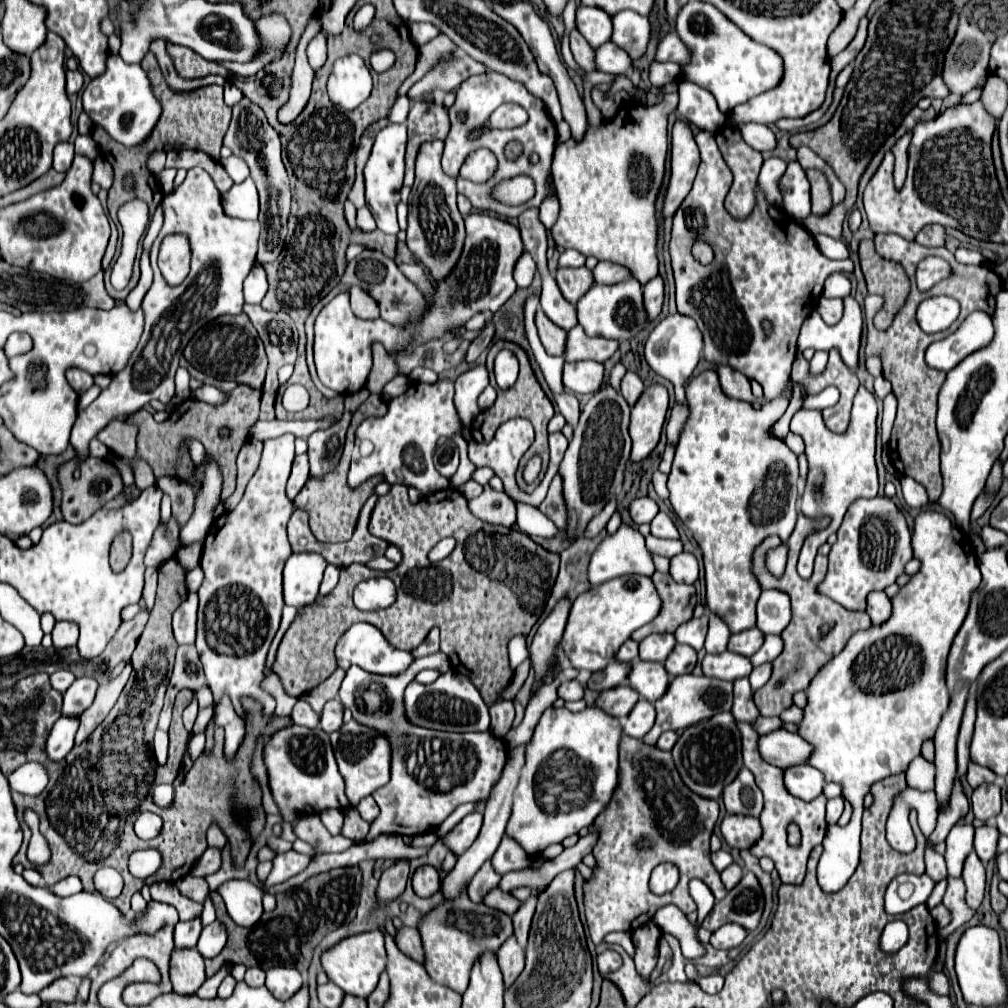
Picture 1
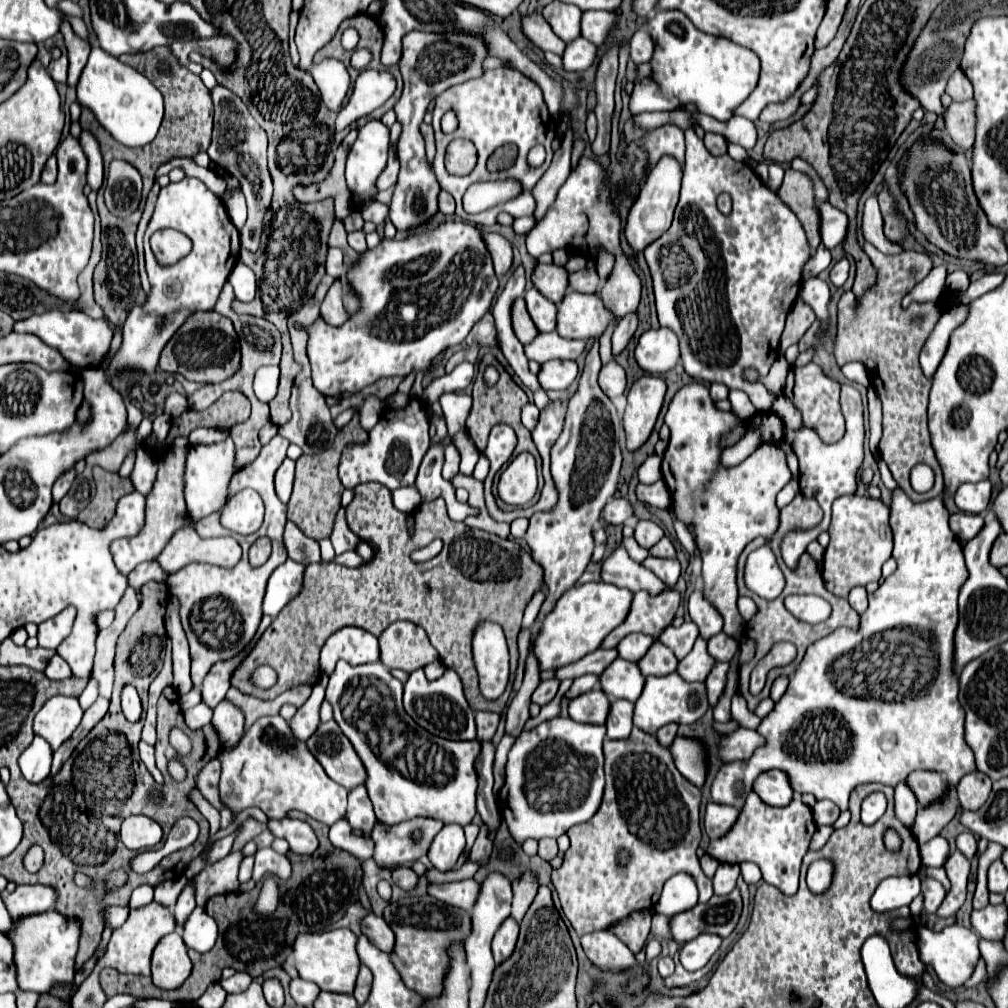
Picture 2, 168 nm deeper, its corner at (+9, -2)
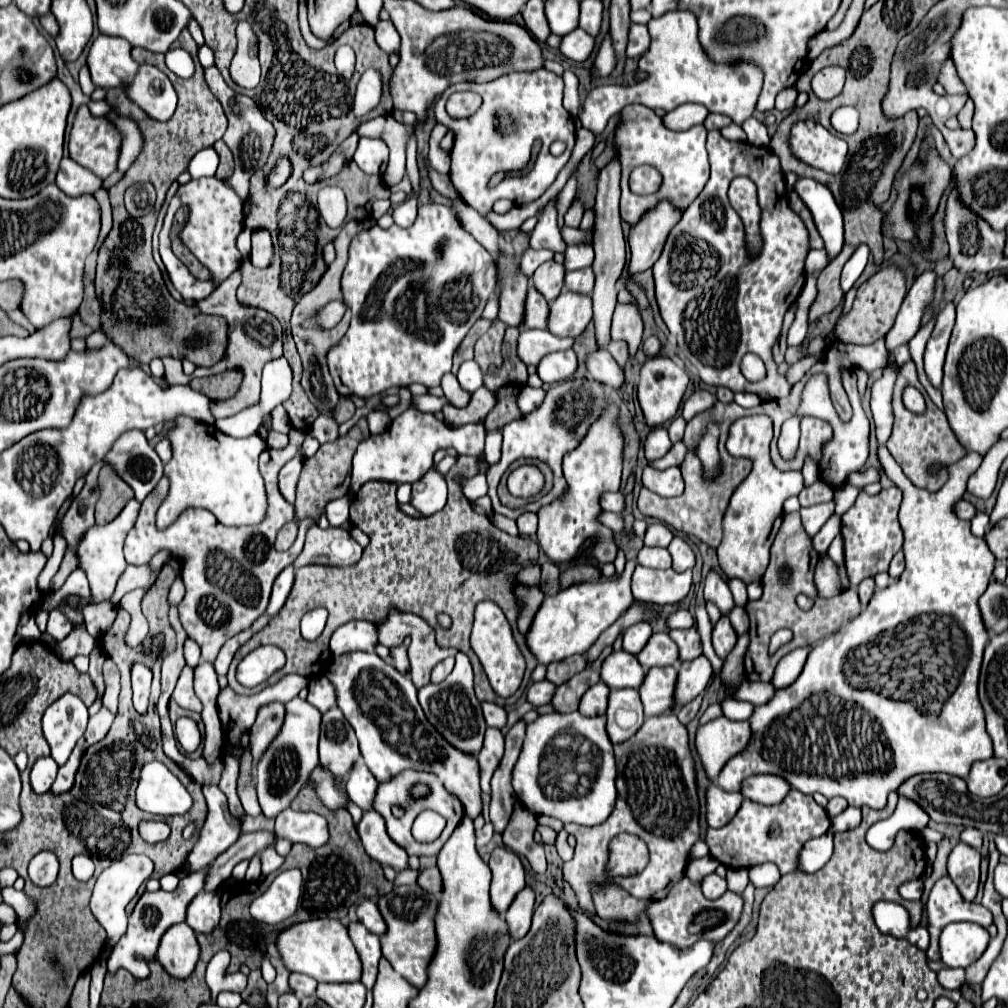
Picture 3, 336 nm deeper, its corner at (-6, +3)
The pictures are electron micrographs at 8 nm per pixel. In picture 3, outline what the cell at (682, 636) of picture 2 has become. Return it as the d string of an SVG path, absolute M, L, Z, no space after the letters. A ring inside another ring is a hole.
M696 625L690 629L672 629L670 637L678 645L680 661L690 661L702 655L702 641L700 641L700 633Z

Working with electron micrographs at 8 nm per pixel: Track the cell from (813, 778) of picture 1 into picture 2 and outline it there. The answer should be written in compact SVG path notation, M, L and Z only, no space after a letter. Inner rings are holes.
M767 770L759 774L753 782L753 792L767 806L787 806L793 800L793 788L789 786L785 774L779 774L779 770Z

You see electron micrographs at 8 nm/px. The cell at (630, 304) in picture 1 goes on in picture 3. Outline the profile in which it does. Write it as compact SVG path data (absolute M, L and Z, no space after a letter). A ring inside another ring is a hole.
M562 291L558 299L550 303L550 317L548 317L548 329L558 337L578 337L586 325L592 321L592 297L590 295L578 295Z

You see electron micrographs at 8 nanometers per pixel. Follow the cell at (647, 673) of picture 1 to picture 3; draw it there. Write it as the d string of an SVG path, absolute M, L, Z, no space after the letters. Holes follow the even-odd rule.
M624 651L608 655L600 669L600 677L610 689L640 689L644 673L646 669L640 665L640 661Z

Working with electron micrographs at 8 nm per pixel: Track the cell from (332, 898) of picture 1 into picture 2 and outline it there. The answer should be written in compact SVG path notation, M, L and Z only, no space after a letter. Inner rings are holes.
M291 810L287 814L289 818L305 820L319 838L319 848L311 856L299 856L289 852L287 858L293 866L293 874L289 880L279 880L281 886L281 906L271 914L271 918L253 916L253 892L227 892L217 898L211 898L205 906L207 914L215 918L219 926L219 936L215 946L201 954L195 950L189 950L189 958L193 962L193 972L185 980L183 986L175 990L161 990L157 988L149 976L135 976L135 974L119 974L113 968L101 970L99 982L107 998L115 994L131 994L137 998L165 998L171 1002L195 1002L209 984L215 984L221 980L221 970L225 966L235 968L237 972L247 972L253 978L261 976L265 970L281 966L287 956L291 954L293 938L301 932L323 932L329 930L343 914L347 912L349 904L359 900L359 886L363 880L363 868L361 860L353 854L335 848L329 838L329 826L321 824L313 818L309 818L303 812Z

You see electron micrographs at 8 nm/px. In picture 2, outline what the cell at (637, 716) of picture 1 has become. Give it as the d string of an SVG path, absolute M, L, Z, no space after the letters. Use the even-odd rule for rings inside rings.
M613 700L607 716L607 738L621 740L629 738L633 728L633 704L629 700Z

